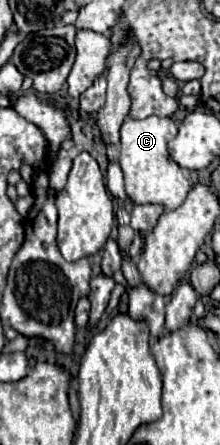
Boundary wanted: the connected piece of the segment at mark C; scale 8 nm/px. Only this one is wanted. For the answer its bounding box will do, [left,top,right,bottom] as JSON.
[121,116,191,210]

